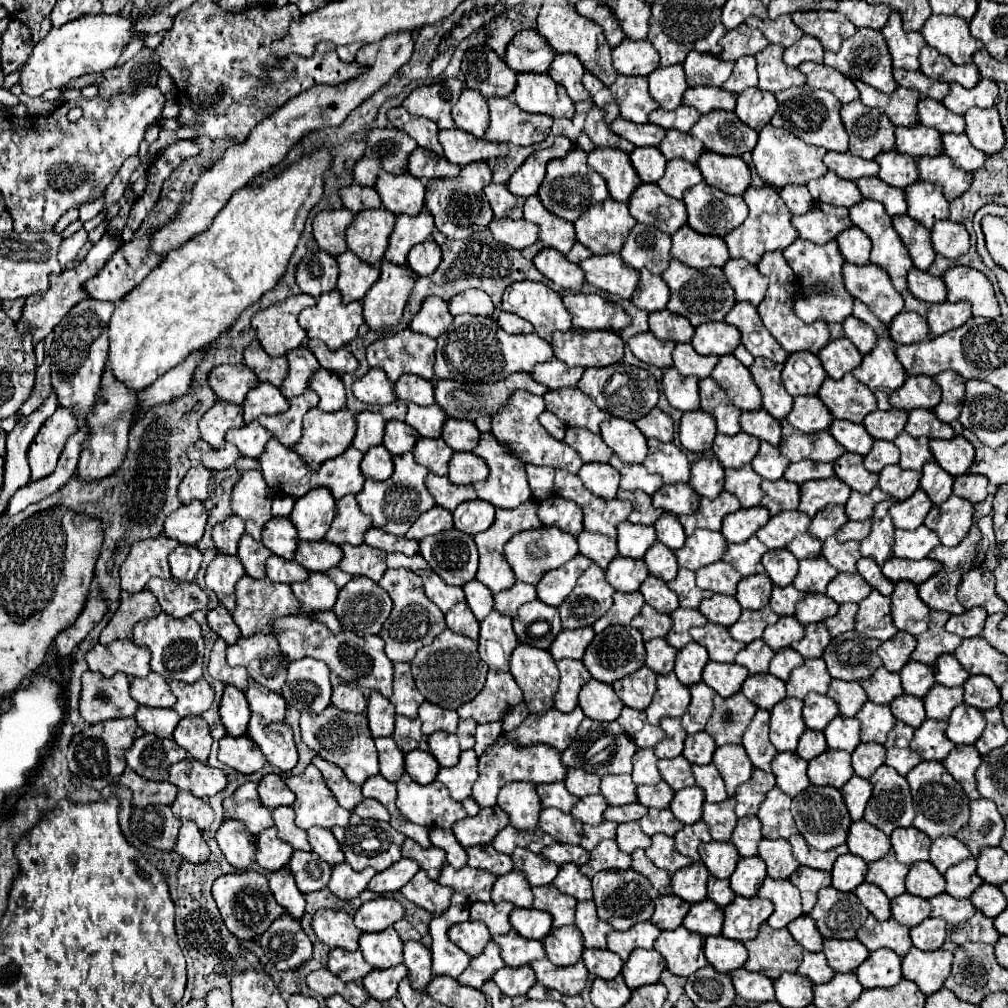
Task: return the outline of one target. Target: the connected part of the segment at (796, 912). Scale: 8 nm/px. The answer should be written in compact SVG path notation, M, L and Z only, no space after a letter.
M766 877L758 891L758 897L774 903L774 913L768 917L768 925L772 929L782 929L790 921L794 921L796 917L802 915L800 891L788 879Z

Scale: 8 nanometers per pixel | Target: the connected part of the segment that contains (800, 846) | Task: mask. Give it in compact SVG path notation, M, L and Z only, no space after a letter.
M794 835L790 839L790 845L792 845L792 855L796 857L796 861L800 865L806 865L806 867L812 867L812 869L822 869L822 871L830 871L836 857L848 853L846 845L836 847L832 851L818 851L814 847L808 847L804 837L800 837L800 835Z

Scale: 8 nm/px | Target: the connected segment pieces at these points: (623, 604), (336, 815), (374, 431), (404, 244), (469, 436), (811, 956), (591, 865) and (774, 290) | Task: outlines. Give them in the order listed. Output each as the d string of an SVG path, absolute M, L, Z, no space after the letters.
M614 593L614 605L610 607L610 611L600 617L596 623L594 623L594 631L596 633L602 633L608 625L612 623L630 623L632 617L636 617L636 613L640 613L644 605L644 597L642 593Z
M308 765L300 775L290 775L286 783L296 793L292 807L296 811L296 825L300 829L308 831L310 827L332 829L334 825L348 825L350 811L336 805L336 797L328 793L328 787L314 765Z
M362 411L356 417L356 425L358 425L358 429L356 429L356 435L354 435L354 441L352 441L352 445L356 449L366 453L370 447L382 445L382 435L384 435L386 421L380 413Z
M422 209L416 217L398 215L396 227L390 235L390 245L384 253L384 259L394 263L394 265L406 265L408 251L414 245L430 239L432 229L434 229L434 221L432 221L432 215L426 209Z
M446 419L442 429L442 439L454 449L454 451L472 451L480 441L480 431L472 421L456 421Z
M804 951L804 961L800 963L798 971L812 979L812 983L828 983L834 977L834 969L828 965L824 953L810 953Z
M602 841L594 851L590 851L590 861L582 865L580 871L592 879L602 869L630 869L630 863L630 855L622 853L616 841Z
M772 251L772 253L764 253L758 269L762 275L766 275L770 279L770 287L766 291L764 301L758 305L758 313L764 321L764 325L768 327L768 331L774 335L774 339L782 345L784 351L794 353L794 351L810 351L810 353L818 353L828 341L830 341L830 331L828 331L828 323L826 321L814 321L810 325L806 325L804 321L800 321L794 313L792 313L792 301L794 301L794 273L790 269L790 265L786 263L782 251Z

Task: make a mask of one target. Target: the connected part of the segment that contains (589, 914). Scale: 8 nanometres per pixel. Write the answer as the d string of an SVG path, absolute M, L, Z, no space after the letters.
M580 901L576 907L574 925L584 935L584 947L588 949L606 949L606 937L612 927L596 915L594 901Z

